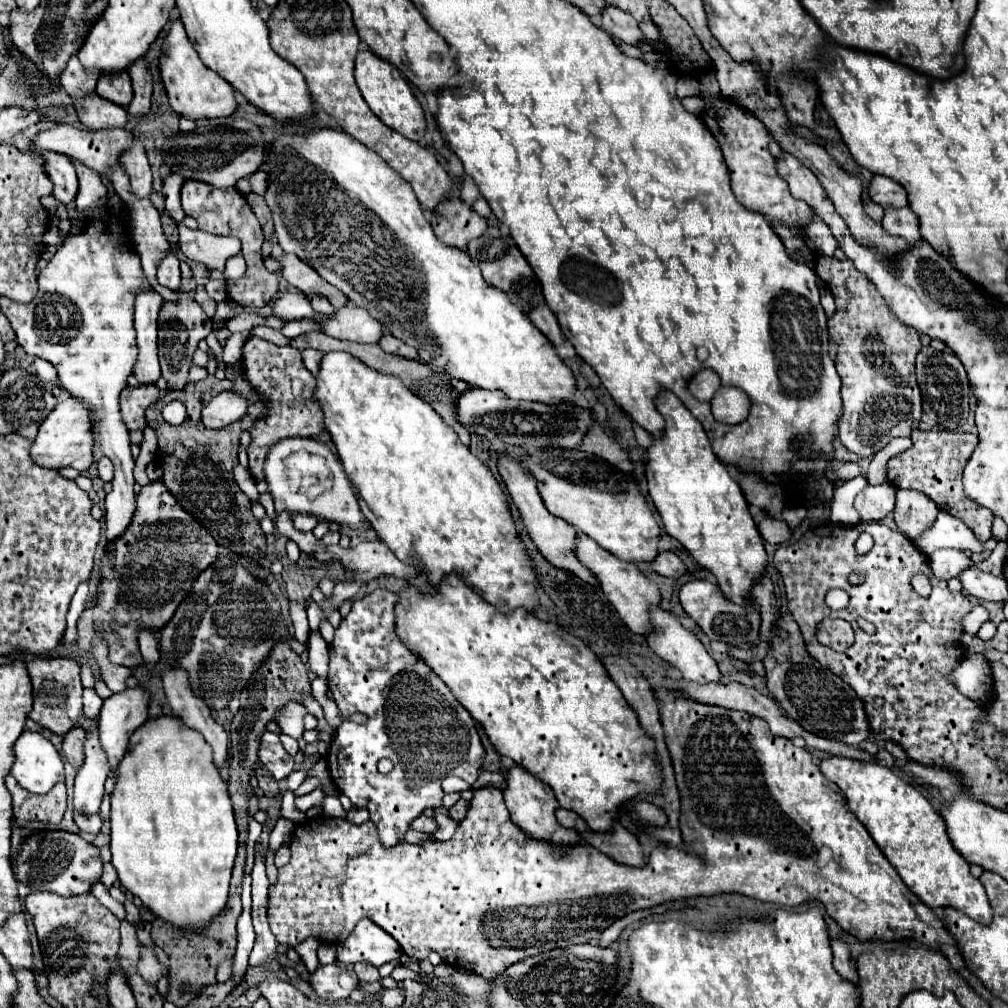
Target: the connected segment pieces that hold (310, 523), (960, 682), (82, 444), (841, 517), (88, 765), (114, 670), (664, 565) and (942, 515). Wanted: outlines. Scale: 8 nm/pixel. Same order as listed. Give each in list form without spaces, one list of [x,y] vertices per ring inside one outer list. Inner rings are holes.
[[[293,516],[293,524],[299,532],[309,532],[315,528],[317,518],[315,516]]]
[[[965,654],[947,676],[961,694],[981,706],[985,704],[985,690],[991,688],[991,668],[983,654]]]
[[[67,398],[59,402],[53,412],[43,420],[33,444],[31,444],[31,456],[33,462],[45,468],[61,470],[61,468],[77,468],[79,472],[87,470],[93,462],[93,436],[91,436],[91,422],[89,422],[89,408],[81,404],[75,398]]]
[[[855,476],[855,478],[851,478],[835,488],[833,500],[831,500],[831,522],[841,524],[841,526],[843,524],[855,526],[859,522],[859,514],[855,512],[851,502],[867,484],[869,482],[865,476]]]
[[[93,722],[93,736],[85,740],[85,762],[75,776],[75,792],[73,792],[73,810],[89,814],[99,814],[99,804],[103,798],[105,778],[109,774],[107,758],[99,748],[97,740],[97,722]]]
[[[97,638],[97,644],[95,644],[95,658],[97,662],[101,664],[101,676],[105,680],[105,684],[109,686],[111,692],[121,692],[121,690],[127,690],[127,678],[131,676],[131,670],[125,668],[125,666],[113,666],[109,660],[107,660],[107,648],[103,646],[103,642]]]
[[[661,552],[657,556],[657,562],[651,564],[651,568],[657,574],[669,576],[669,578],[679,578],[679,576],[687,574],[687,566],[683,564],[683,560],[675,552]]]
[[[945,510],[937,514],[937,520],[929,524],[929,528],[925,528],[925,532],[921,532],[921,536],[913,540],[913,544],[927,556],[937,548],[967,548],[971,552],[981,552],[987,548],[987,544],[983,546],[959,518],[951,516]]]

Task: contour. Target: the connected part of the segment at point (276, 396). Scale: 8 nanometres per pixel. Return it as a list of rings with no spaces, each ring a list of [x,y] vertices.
[[[251,336],[245,346],[243,346],[243,368],[247,380],[257,388],[265,398],[267,398],[267,416],[255,424],[251,430],[251,444],[247,448],[249,454],[249,472],[257,484],[259,492],[267,490],[267,482],[263,476],[263,462],[269,452],[269,448],[289,436],[301,436],[301,438],[311,438],[321,432],[323,428],[323,412],[317,400],[313,398],[313,384],[315,378],[313,374],[303,366],[301,354],[297,348],[281,348],[271,342],[265,342],[261,338]]]

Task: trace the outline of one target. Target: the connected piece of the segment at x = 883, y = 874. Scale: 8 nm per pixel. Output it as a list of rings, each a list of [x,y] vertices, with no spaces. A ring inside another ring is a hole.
[[[655,688],[655,698],[659,702],[681,800],[727,800],[705,804],[703,808],[681,808],[681,816],[685,816],[681,824],[697,824],[699,848],[697,844],[693,846],[699,854],[689,854],[683,848],[657,846],[649,862],[643,868],[635,868],[617,864],[587,842],[557,848],[547,840],[525,834],[511,820],[501,790],[493,786],[473,790],[467,816],[447,842],[427,840],[419,846],[401,842],[385,848],[373,820],[355,826],[345,818],[319,816],[297,824],[291,838],[291,860],[279,868],[277,882],[269,886],[269,926],[277,942],[297,946],[313,936],[321,942],[341,944],[361,918],[369,918],[391,934],[409,958],[421,962],[433,950],[445,964],[477,972],[491,980],[507,966],[529,956],[571,944],[591,944],[613,920],[629,912],[685,898],[739,892],[779,906],[821,900],[827,914],[859,940],[915,938],[929,948],[939,948],[945,942],[955,944],[949,932],[945,934],[945,926],[935,912],[903,884],[865,826],[847,808],[843,792],[821,774],[805,748],[795,746],[785,736],[771,734],[765,720],[757,716],[721,706],[705,706],[675,696],[667,688]],[[715,806],[719,806],[719,812],[699,812]]]

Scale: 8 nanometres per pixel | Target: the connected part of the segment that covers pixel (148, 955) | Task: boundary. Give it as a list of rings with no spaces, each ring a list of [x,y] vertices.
[[[139,944],[141,948],[141,956],[137,958],[137,964],[135,964],[135,972],[151,986],[155,986],[161,976],[165,974],[165,966],[159,962],[153,946],[145,946],[145,944]]]

